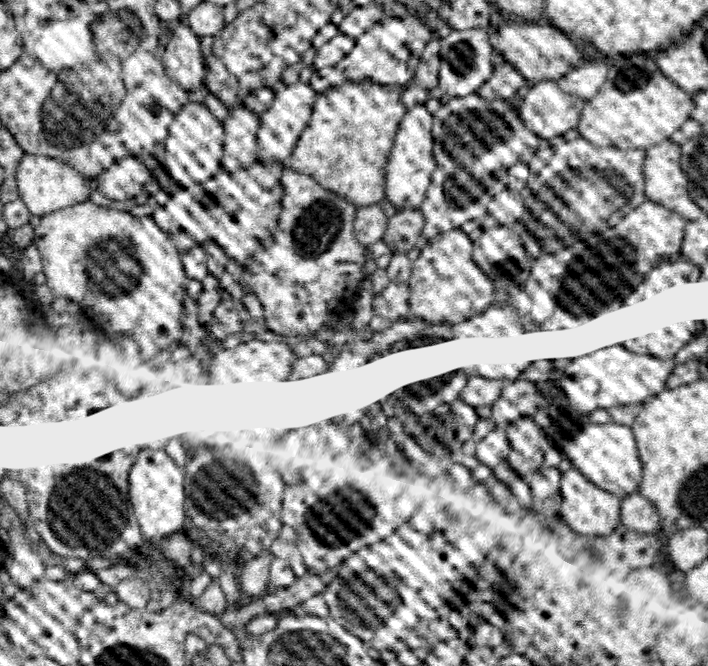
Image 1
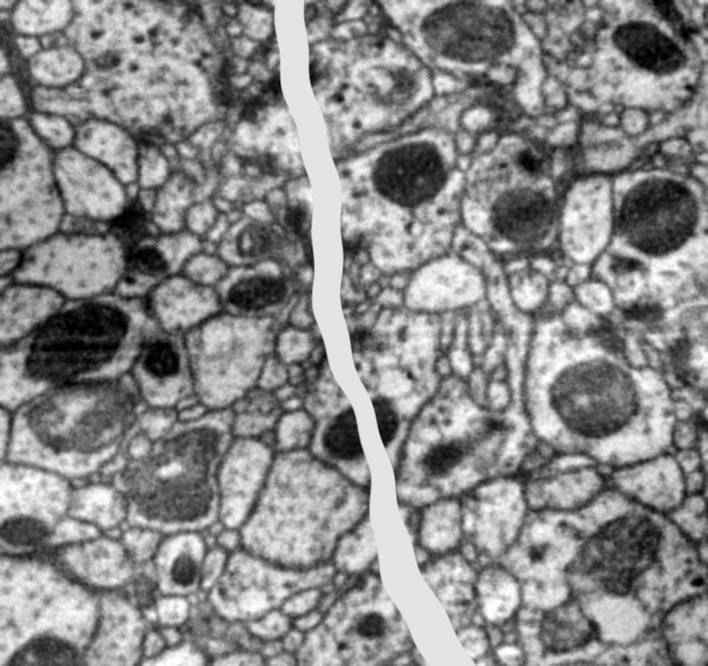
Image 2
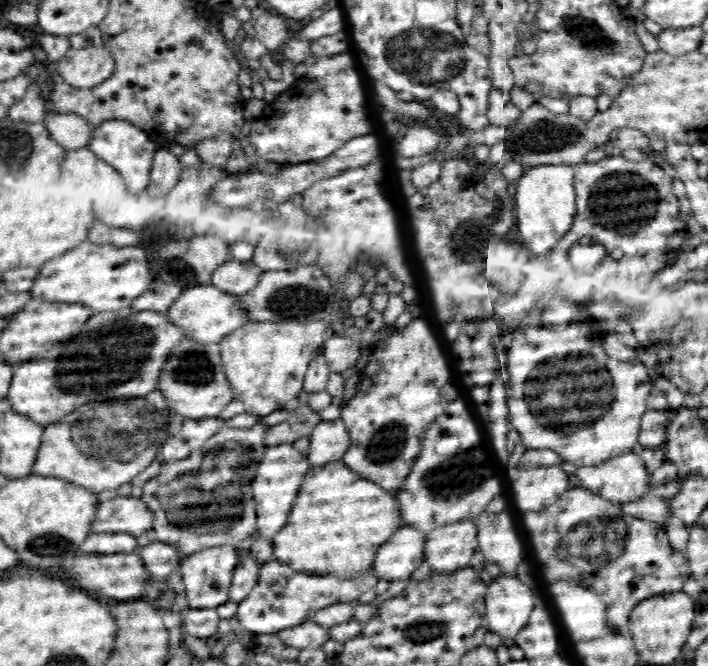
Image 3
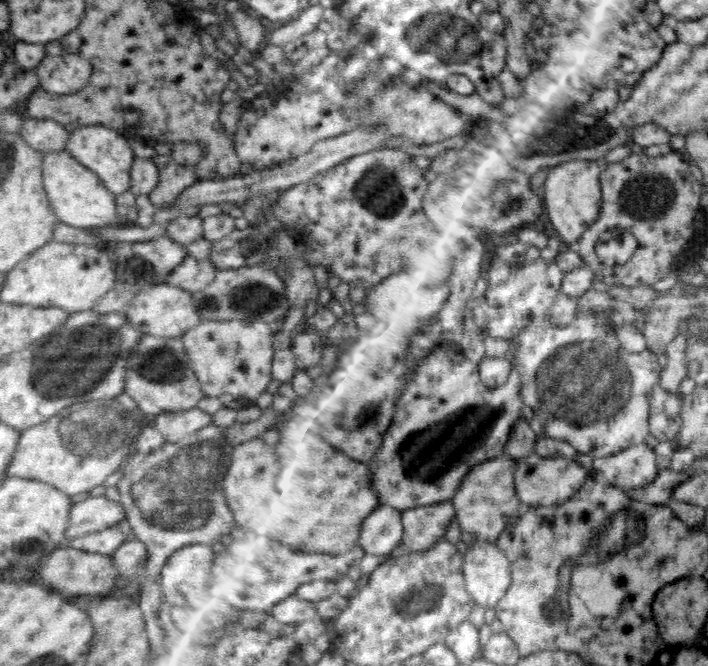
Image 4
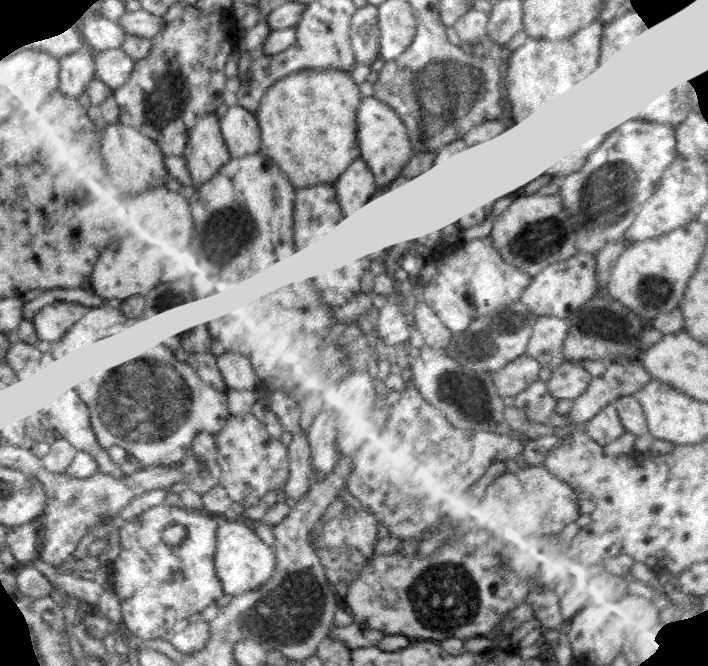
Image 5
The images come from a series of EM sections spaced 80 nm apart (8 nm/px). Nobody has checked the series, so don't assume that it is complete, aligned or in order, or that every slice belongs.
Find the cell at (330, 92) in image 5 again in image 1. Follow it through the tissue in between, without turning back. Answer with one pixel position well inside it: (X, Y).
(345, 142)

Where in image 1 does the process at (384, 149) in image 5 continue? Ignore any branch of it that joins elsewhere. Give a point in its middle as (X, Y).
(406, 172)

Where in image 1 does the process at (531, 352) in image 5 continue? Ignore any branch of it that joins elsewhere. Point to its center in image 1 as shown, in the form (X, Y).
(479, 391)

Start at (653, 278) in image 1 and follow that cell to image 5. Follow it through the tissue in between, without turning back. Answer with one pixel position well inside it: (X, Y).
(680, 192)

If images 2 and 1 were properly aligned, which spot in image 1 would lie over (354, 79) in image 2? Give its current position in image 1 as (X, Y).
(409, 606)

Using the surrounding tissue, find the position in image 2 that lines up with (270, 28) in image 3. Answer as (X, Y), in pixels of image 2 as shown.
(253, 21)

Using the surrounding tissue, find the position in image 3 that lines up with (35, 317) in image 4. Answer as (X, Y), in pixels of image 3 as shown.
(58, 315)

